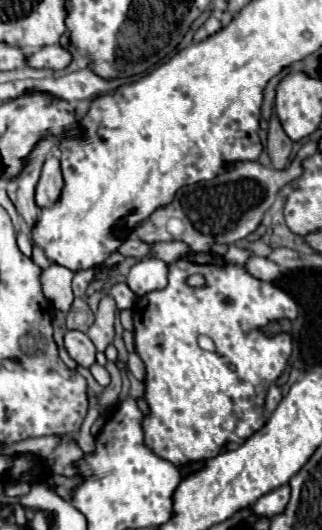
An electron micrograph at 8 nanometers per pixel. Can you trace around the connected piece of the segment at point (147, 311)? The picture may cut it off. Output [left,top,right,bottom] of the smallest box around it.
[134,254,298,466]

